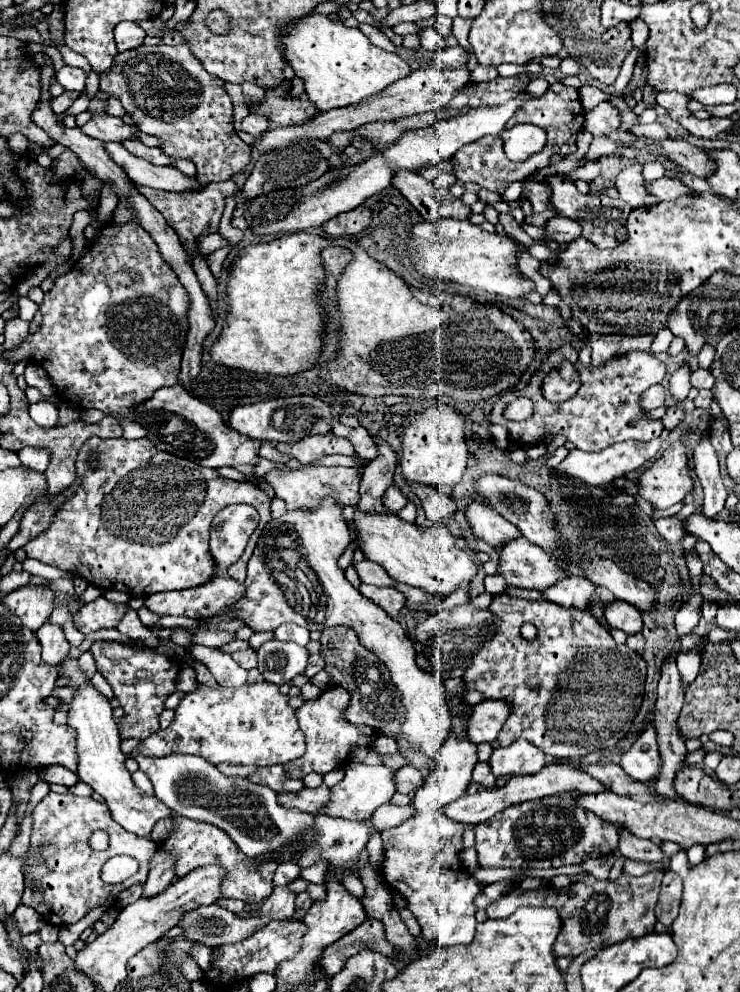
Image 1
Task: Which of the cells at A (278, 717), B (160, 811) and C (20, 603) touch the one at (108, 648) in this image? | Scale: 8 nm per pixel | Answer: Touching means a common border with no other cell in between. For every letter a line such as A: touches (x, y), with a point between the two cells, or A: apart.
A: touches (149, 735)
B: touches (119, 729)
C: apart

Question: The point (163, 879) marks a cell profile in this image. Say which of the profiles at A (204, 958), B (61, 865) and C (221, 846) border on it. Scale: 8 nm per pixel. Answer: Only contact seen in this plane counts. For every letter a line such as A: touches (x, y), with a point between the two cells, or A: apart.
A: apart
B: touches (150, 864)
C: touches (172, 857)

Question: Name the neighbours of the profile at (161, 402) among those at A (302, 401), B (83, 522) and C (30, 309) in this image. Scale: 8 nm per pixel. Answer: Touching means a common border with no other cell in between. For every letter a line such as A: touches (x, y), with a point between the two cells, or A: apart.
A: touches (241, 433)
B: touches (178, 456)
C: apart

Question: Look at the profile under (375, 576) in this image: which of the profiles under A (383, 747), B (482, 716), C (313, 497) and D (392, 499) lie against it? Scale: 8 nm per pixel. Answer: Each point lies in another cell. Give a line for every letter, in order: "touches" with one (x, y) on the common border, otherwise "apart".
A: apart
B: apart
C: apart
D: apart

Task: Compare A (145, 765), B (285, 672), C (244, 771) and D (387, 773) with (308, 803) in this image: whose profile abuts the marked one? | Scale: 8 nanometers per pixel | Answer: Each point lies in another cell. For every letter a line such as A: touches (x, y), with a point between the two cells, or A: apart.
A: touches (294, 807)
B: apart
C: apart
D: touches (328, 800)

